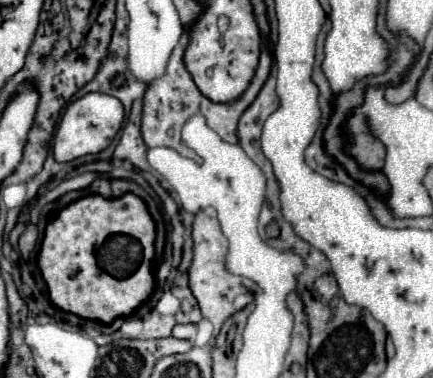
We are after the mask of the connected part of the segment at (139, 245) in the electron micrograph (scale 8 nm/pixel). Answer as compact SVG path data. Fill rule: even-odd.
M126 193L122 197L112 199L106 199L102 195L88 195L70 203L66 209L58 213L58 217L52 223L48 223L38 255L38 267L48 285L50 301L62 311L92 321L112 323L118 317L128 317L154 291L154 239L156 225L144 201L134 193Z

